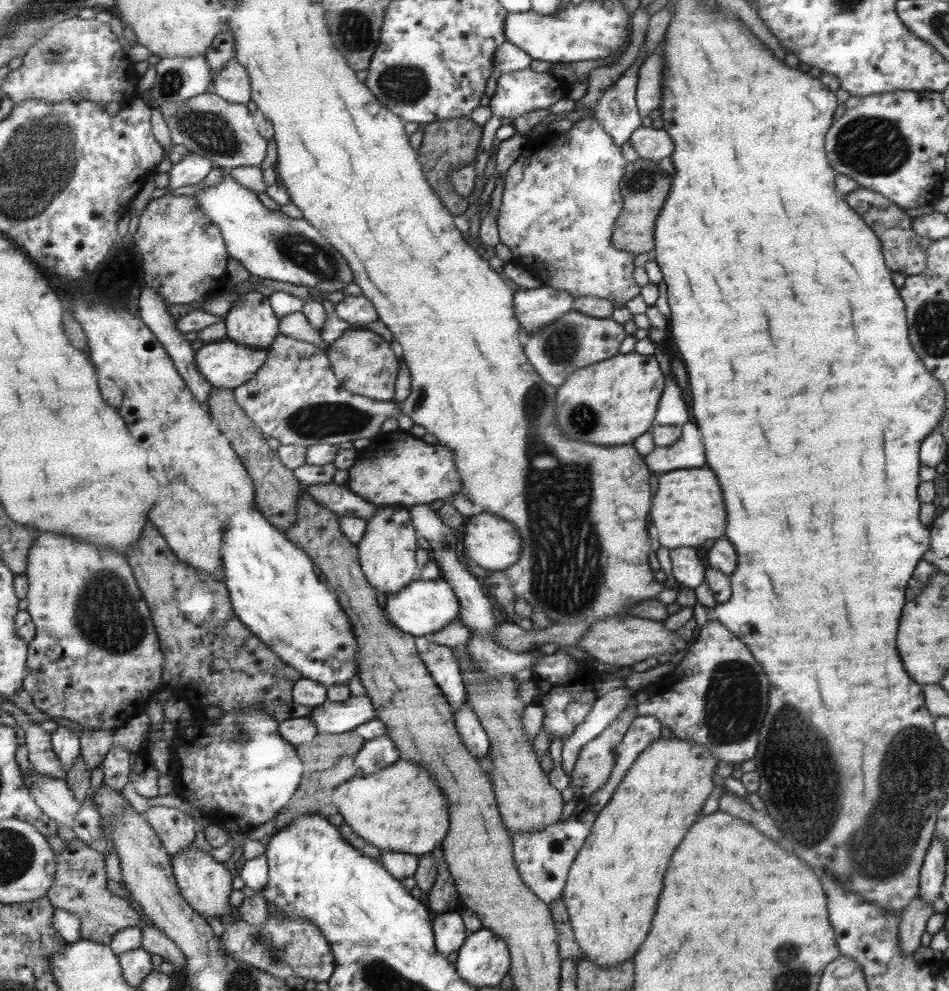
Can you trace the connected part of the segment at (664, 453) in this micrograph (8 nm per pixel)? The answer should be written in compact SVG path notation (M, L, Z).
M689 420L683 424L681 436L675 443L655 447L653 452L645 455L647 466L653 472L669 472L671 470L694 469L705 466L703 442L699 436L699 428Z

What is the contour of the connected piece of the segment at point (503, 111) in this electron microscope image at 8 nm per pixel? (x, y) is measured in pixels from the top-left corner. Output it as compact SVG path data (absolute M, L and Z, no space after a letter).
M528 67L519 72L501 74L496 79L496 88L489 98L488 107L493 115L511 122L511 120L525 113L533 115L536 110L547 109L557 100L565 98L565 94L569 92L571 84L567 84L565 80L555 77L548 72L532 72Z

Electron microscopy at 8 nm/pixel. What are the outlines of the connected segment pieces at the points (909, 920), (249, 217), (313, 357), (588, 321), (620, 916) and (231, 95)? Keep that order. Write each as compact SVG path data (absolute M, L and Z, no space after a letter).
M919 894L903 908L899 914L899 948L903 956L910 956L920 946L920 938L926 932L925 923L933 914L931 906L927 906Z
M222 170L222 173L220 182L197 191L193 196L197 200L199 210L203 210L203 214L207 214L207 218L221 231L227 252L233 260L237 260L249 275L261 280L285 282L307 289L313 287L325 295L333 292L344 293L343 289L354 281L353 272L347 267L346 259L322 237L322 234L319 234L318 230L315 230L315 227L303 218L289 218L280 210L267 209L261 205L253 191L239 185L228 171Z
M281 333L271 344L262 368L259 368L249 381L234 389L234 400L266 437L275 438L281 445L308 447L323 442L338 445L340 442L353 442L357 438L374 440L380 436L378 427L382 426L387 418L397 419L401 414L398 404L393 401L380 402L359 394L351 394L335 378L325 352L309 342L287 338Z
M572 308L563 317L543 325L532 334L525 335L523 350L526 351L527 361L543 382L552 387L559 387L575 370L615 356L624 339L625 332L621 330L621 324L617 324L611 317L595 318L580 314Z
M672 735L666 739L659 736L641 752L614 794L611 794L610 801L595 818L586 842L583 842L567 872L561 895L575 942L581 948L580 957L595 962L603 970L609 970L637 952L649 932L657 896L661 892L663 872L671 852L687 828L697 820L697 814L713 788L715 762L715 758L703 746L696 746L695 742L679 740Z
M235 59L225 63L226 66L215 75L213 93L229 103L247 104L250 99L247 72Z

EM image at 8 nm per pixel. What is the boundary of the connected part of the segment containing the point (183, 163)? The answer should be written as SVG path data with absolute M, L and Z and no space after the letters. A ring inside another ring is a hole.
M187 152L180 161L167 171L169 175L168 188L174 189L179 188L179 186L197 184L207 176L207 172L213 167L215 166L211 160Z

